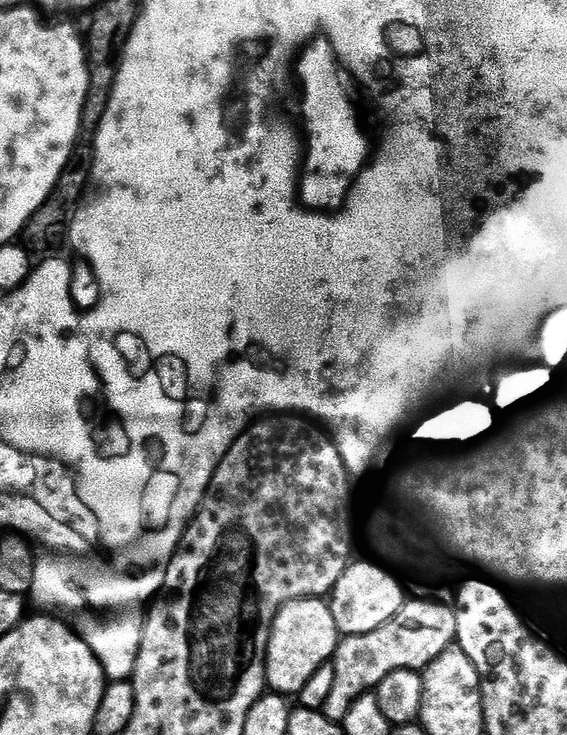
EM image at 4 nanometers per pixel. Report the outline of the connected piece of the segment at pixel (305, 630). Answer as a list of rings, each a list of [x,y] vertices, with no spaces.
[[[305,598],[282,606],[282,610],[278,610],[274,618],[268,639],[264,667],[267,687],[285,698],[295,697],[302,690],[302,686],[310,682],[310,677],[322,665],[331,661],[341,639],[340,632],[334,626],[334,614],[330,614],[323,599]]]

